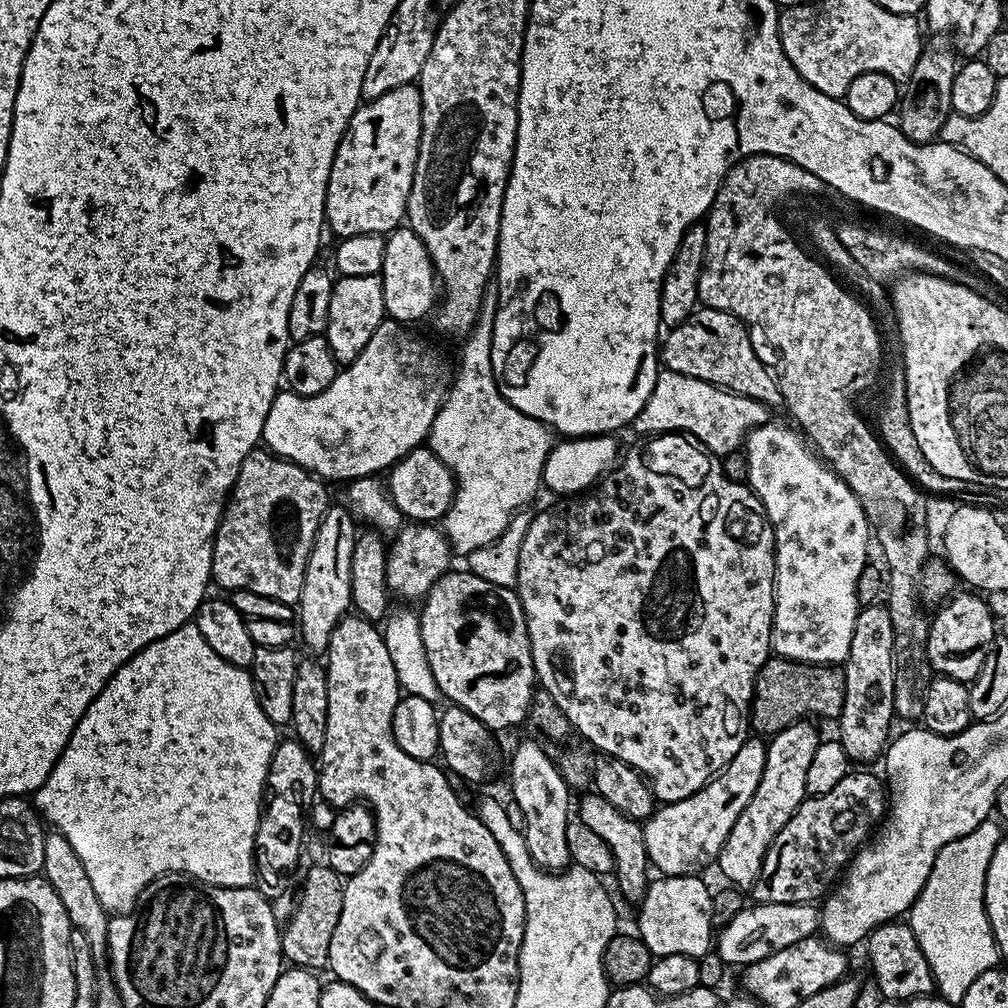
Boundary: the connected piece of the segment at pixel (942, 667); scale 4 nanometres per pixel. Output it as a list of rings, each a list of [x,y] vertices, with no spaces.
[[[971,591],[953,595],[943,605],[944,608],[928,625],[928,663],[933,673],[949,676],[955,680],[971,682],[982,670],[986,654],[998,635],[998,621],[988,609],[988,601],[983,595]]]

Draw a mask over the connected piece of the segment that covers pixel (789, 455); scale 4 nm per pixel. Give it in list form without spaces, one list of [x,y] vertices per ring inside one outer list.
[[[769,422],[758,426],[748,433],[743,445],[742,453],[748,459],[748,477],[746,483],[760,499],[762,512],[768,515],[767,523],[776,536],[776,573],[774,574],[774,618],[772,619],[772,652],[783,659],[796,660],[798,663],[843,665],[844,659],[850,654],[850,638],[854,634],[854,622],[858,611],[857,587],[865,575],[864,563],[868,560],[868,540],[870,544],[870,525],[860,500],[850,490],[850,486],[837,476],[819,455],[810,447],[807,439],[795,427],[787,428],[784,424]]]

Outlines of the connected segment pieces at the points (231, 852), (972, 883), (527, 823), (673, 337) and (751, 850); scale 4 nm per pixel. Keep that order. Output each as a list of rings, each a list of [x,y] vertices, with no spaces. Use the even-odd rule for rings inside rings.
[[[189,622],[150,642],[140,652],[135,652],[108,679],[98,698],[90,702],[86,714],[76,721],[54,770],[50,770],[46,782],[42,782],[34,794],[34,807],[45,825],[60,832],[62,838],[74,846],[74,854],[82,858],[82,866],[86,866],[86,874],[90,874],[90,882],[98,893],[98,902],[102,902],[110,914],[131,912],[142,890],[154,882],[154,878],[168,872],[182,872],[195,880],[205,880],[207,884],[217,884],[223,888],[247,888],[254,880],[256,827],[260,824],[262,801],[266,796],[270,758],[278,743],[276,732],[277,725],[272,724],[270,718],[262,714],[262,706],[258,706],[251,671],[226,662],[226,658],[218,658],[218,654],[214,654],[213,648],[206,643],[206,638],[202,638],[202,630],[198,630],[195,622]]]
[[[995,819],[983,820],[970,834],[942,846],[934,858],[926,886],[922,886],[906,916],[906,922],[918,938],[918,946],[922,946],[922,954],[926,954],[935,991],[940,999],[949,1000],[954,1006],[963,1005],[970,982],[978,974],[997,967],[1001,959],[984,909],[986,874],[1002,835],[999,826]]]
[[[524,738],[524,741],[513,750],[512,765],[509,766],[508,772],[512,775],[511,799],[524,815],[522,831],[526,838],[526,846],[530,850],[530,858],[534,858],[537,866],[545,870],[563,870],[569,867],[566,826],[570,819],[570,789],[562,774],[558,774],[554,762],[550,762],[550,758],[542,754],[542,746],[538,746],[530,738]]]
[[[700,306],[682,323],[667,329],[658,356],[669,372],[710,382],[716,388],[725,388],[727,392],[736,392],[769,406],[779,405],[780,388],[776,385],[776,377],[771,371],[768,373],[767,366],[760,361],[747,331],[744,321],[734,314]]]
[[[800,719],[767,741],[768,753],[766,768],[762,770],[762,782],[758,782],[754,798],[746,802],[746,810],[738,814],[738,822],[734,822],[734,830],[730,830],[718,857],[720,872],[728,879],[725,881],[729,885],[741,890],[751,889],[762,870],[766,850],[774,842],[778,830],[790,822],[798,806],[806,799],[806,769],[822,739],[821,733],[816,733],[811,723],[811,719]]]

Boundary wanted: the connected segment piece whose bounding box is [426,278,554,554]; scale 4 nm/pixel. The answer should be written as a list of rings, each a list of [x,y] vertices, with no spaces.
[[[493,278],[489,280],[487,286],[484,288],[484,297],[480,303],[480,308],[476,311],[476,324],[468,331],[467,336],[463,339],[464,353],[460,356],[460,373],[457,374],[456,381],[452,384],[452,389],[450,387],[447,389],[444,401],[440,404],[440,409],[434,418],[432,428],[428,432],[428,439],[426,441],[427,447],[431,448],[432,453],[452,471],[452,476],[456,480],[456,493],[452,499],[452,505],[442,521],[442,531],[444,535],[447,536],[448,542],[452,546],[453,553],[456,554],[460,554],[460,552],[461,554],[467,554],[479,548],[485,548],[488,544],[492,544],[502,534],[502,530],[506,530],[510,518],[515,516],[516,513],[521,511],[525,506],[528,506],[528,503],[535,498],[536,491],[541,491],[546,458],[552,453],[554,443],[554,433],[551,428],[546,427],[542,422],[538,422],[526,414],[522,414],[522,410],[510,406],[510,402],[506,402],[506,398],[502,398],[502,394],[498,390],[496,379],[494,378],[494,370],[492,369],[492,327],[494,326],[494,318],[497,314],[498,282]]]

